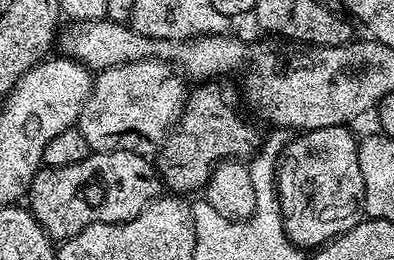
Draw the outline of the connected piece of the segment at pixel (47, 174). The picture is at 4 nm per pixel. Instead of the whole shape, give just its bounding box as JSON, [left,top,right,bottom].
[26,151,162,241]

